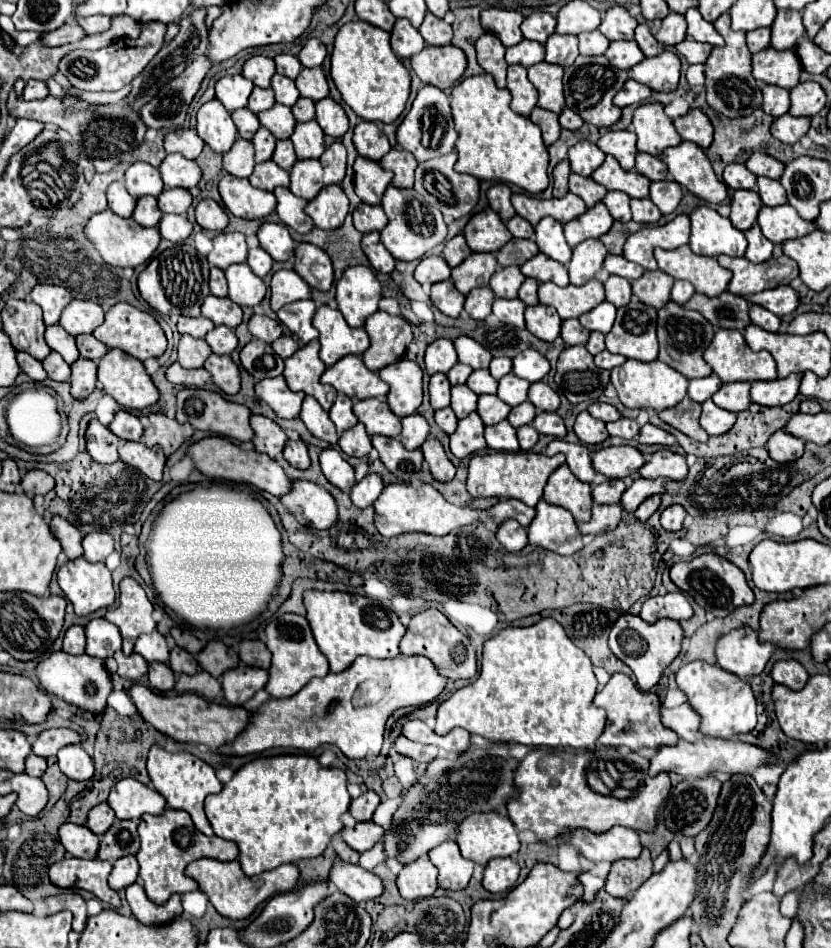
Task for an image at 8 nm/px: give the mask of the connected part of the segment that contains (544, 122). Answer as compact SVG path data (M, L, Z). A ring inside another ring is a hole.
M534 107L530 113L530 119L542 129L542 137L546 145L552 145L558 137L560 137L560 123L558 123L558 115L552 111L546 111L542 107Z

